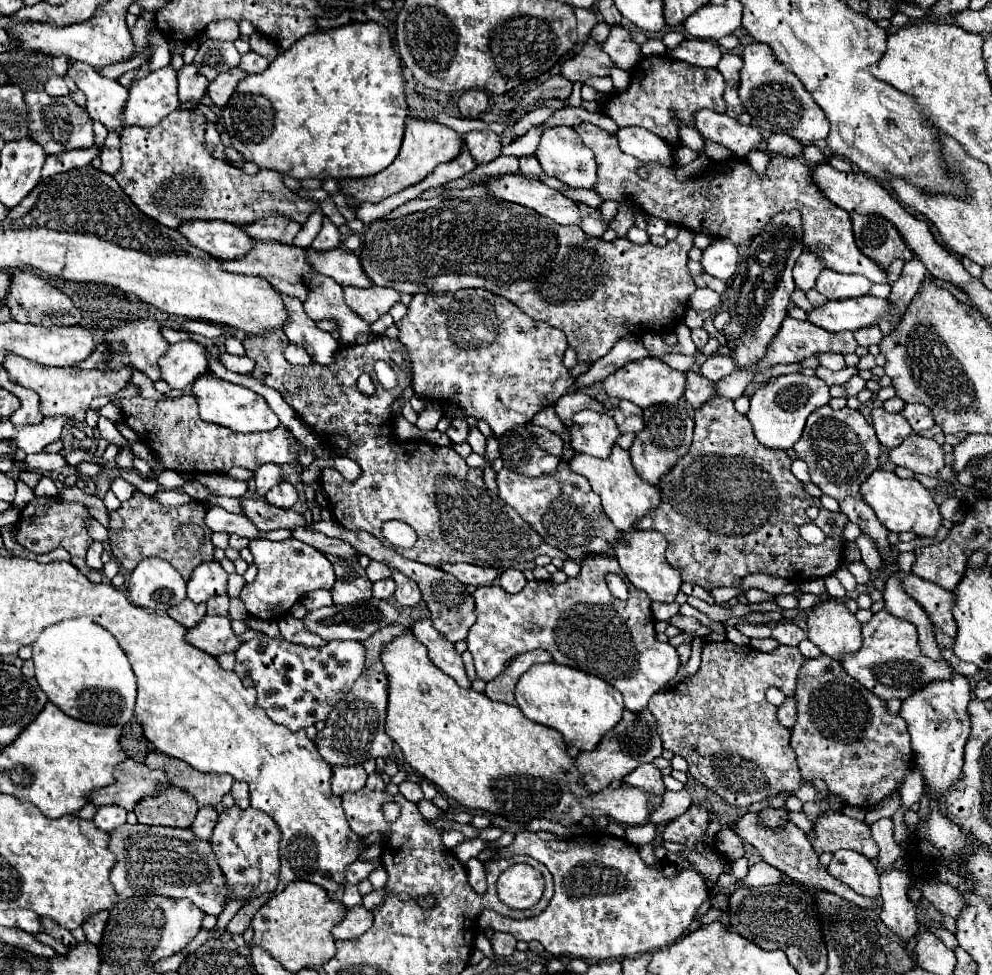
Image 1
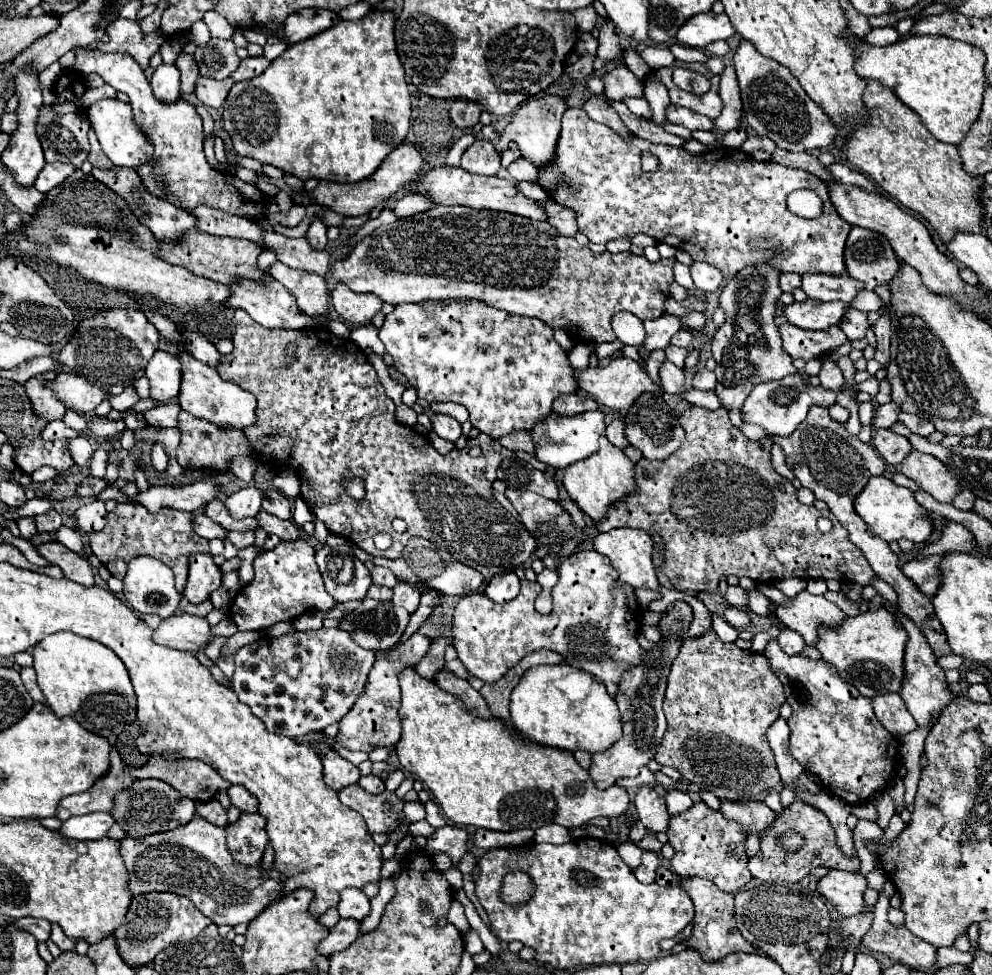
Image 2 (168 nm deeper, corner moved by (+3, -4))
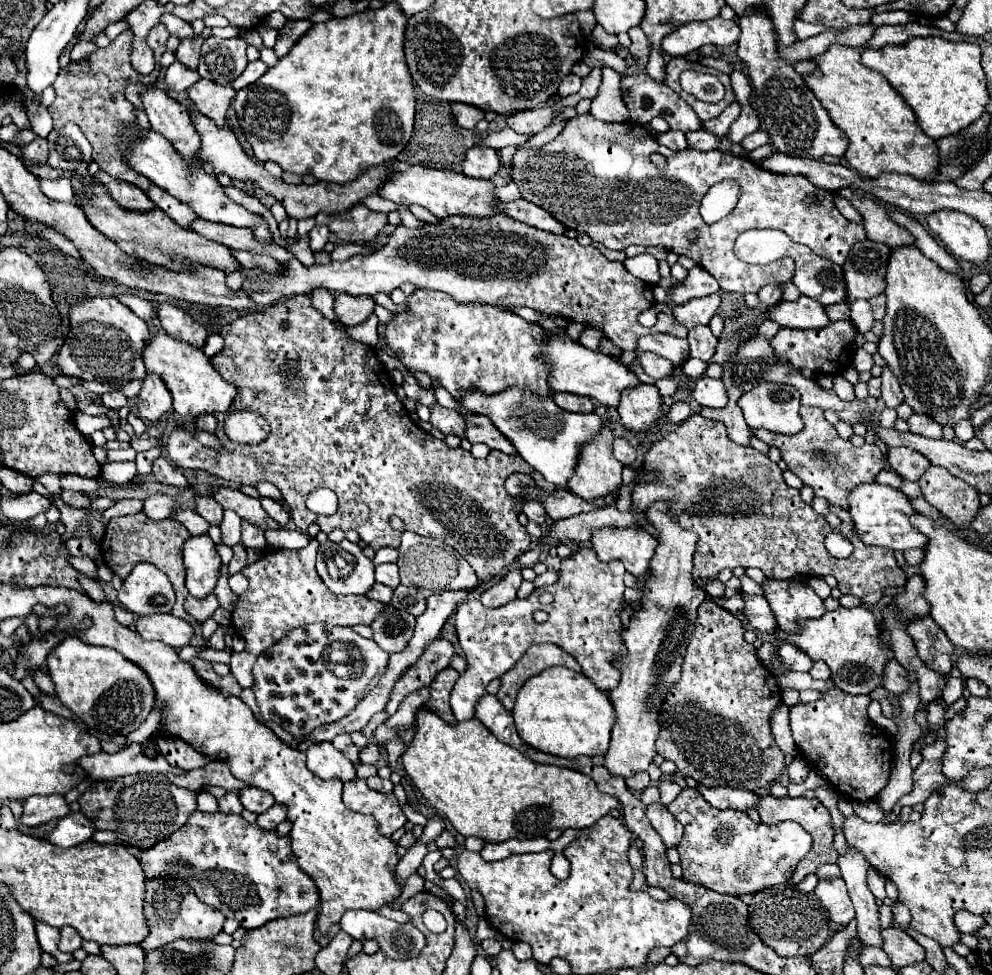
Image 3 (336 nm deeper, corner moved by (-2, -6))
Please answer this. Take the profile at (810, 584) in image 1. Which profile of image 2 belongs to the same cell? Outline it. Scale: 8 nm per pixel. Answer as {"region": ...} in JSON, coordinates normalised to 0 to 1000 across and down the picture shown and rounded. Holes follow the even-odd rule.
{"region":[[[808,605],[798,613],[796,622],[784,622],[782,632],[800,648],[804,648],[813,661],[825,661],[827,642],[847,642],[853,636],[853,630],[831,611],[821,611],[815,605]]]}

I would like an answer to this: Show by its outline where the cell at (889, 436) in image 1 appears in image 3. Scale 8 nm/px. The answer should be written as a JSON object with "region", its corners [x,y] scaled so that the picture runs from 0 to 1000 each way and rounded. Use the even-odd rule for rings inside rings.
{"region":[[[898,459],[894,472],[908,490],[918,494],[926,494],[930,484],[939,478],[939,474],[932,468],[928,468],[926,464],[920,464],[918,459]]]}

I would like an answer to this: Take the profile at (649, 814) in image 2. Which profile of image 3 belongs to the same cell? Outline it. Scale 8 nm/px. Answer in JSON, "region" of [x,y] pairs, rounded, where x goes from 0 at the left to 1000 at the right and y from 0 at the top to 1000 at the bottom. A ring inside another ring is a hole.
{"region":[[[666,823],[652,827],[652,839],[656,847],[664,853],[670,870],[680,870],[684,866],[684,862],[689,859],[689,847],[676,837],[676,833]]]}

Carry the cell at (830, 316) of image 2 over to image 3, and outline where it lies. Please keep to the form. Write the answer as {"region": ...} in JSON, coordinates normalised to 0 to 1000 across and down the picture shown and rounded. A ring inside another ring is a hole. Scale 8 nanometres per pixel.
{"region":[[[805,304],[805,308],[801,310],[783,310],[775,322],[775,328],[783,330],[787,336],[807,336],[807,338],[824,338],[836,332],[834,322],[830,320],[830,312],[814,306],[814,304]]]}

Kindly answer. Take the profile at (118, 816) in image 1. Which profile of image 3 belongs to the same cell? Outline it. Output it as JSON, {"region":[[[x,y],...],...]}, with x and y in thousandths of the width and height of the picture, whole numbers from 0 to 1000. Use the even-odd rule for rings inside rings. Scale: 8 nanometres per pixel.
{"region":[[[72,833],[64,837],[64,841],[57,843],[57,847],[47,853],[43,859],[47,859],[51,866],[59,870],[72,870],[76,866],[82,866],[92,859],[96,853],[96,847],[92,841],[88,841],[82,833]]]}

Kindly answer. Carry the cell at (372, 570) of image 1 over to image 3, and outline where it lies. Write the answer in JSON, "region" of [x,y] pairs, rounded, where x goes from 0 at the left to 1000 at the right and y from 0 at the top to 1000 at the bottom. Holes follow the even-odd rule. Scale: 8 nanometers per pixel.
{"region":[[[382,578],[382,581],[378,581],[378,595],[386,597],[392,603],[400,603],[402,601],[400,578]]]}

